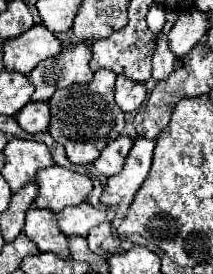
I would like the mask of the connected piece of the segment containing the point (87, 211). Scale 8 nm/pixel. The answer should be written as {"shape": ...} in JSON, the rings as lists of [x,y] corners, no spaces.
{"shape":[[[79,203],[75,207],[65,207],[63,211],[57,213],[57,225],[61,233],[69,235],[79,235],[87,237],[89,229],[103,223],[103,221],[113,221],[115,213],[113,209],[95,209],[91,203]]]}

